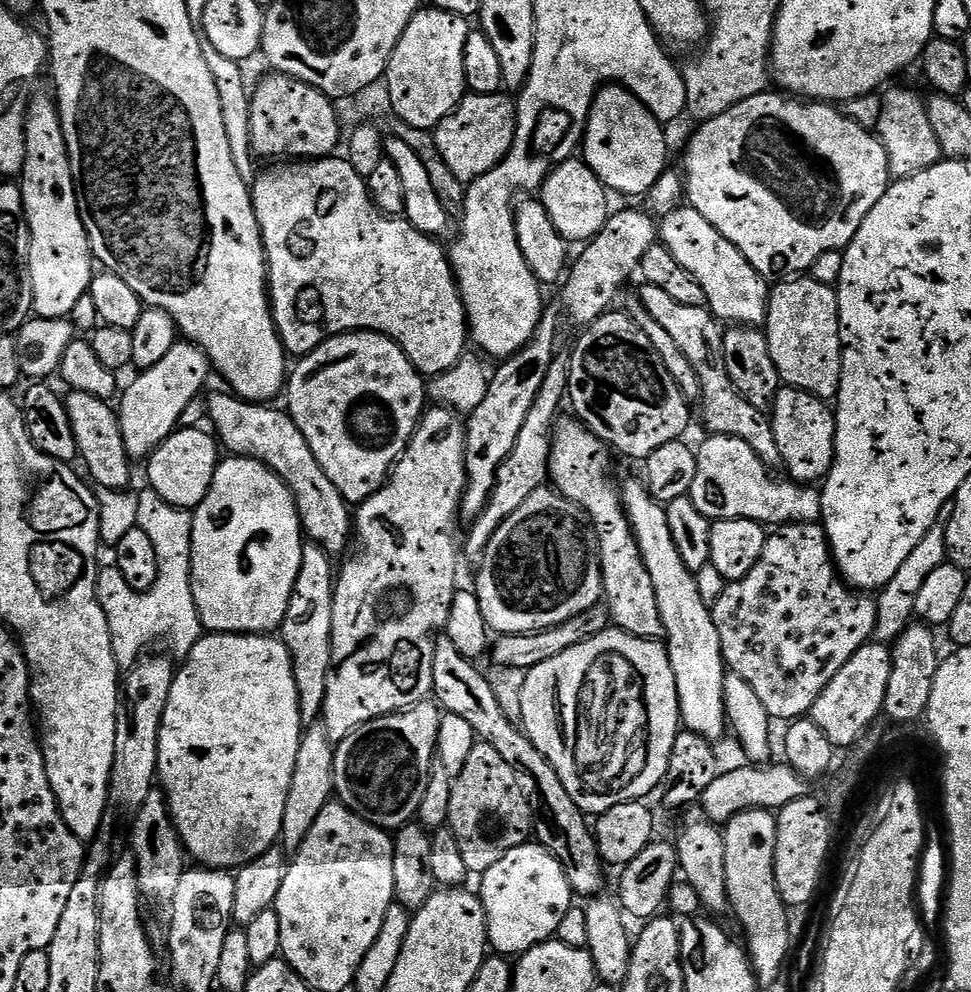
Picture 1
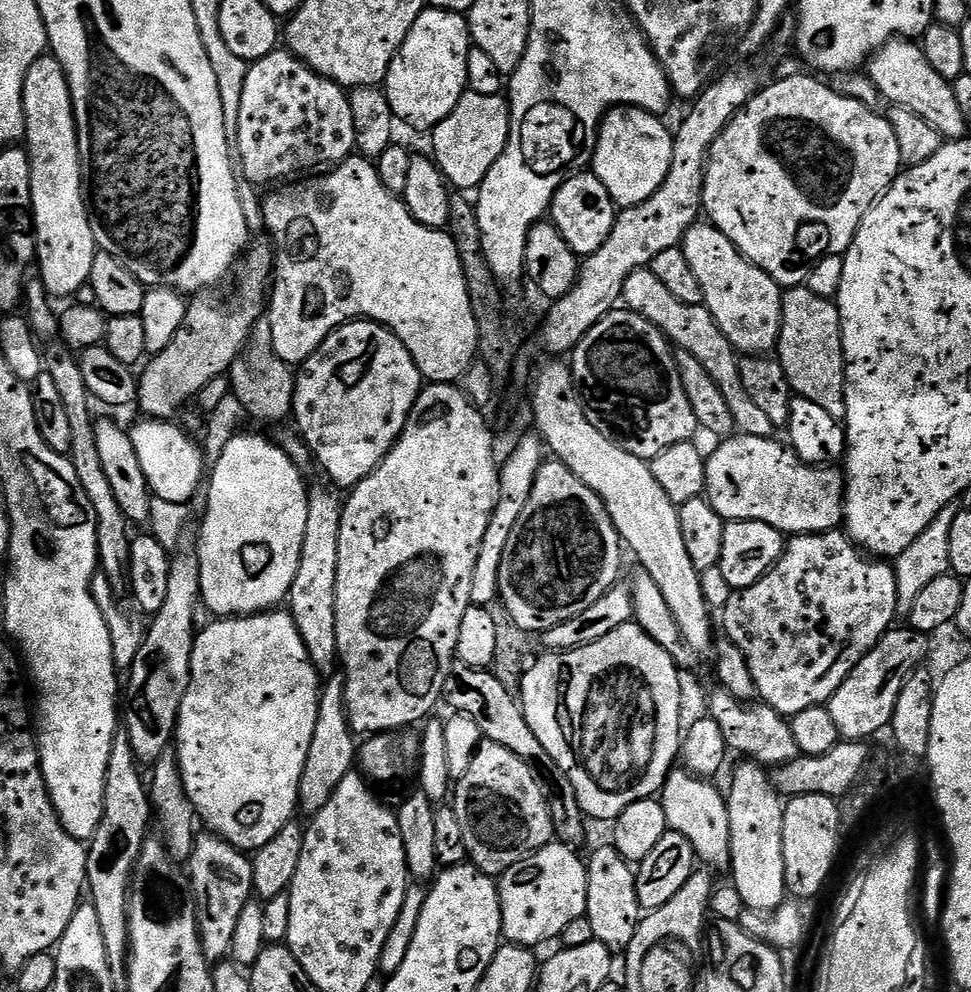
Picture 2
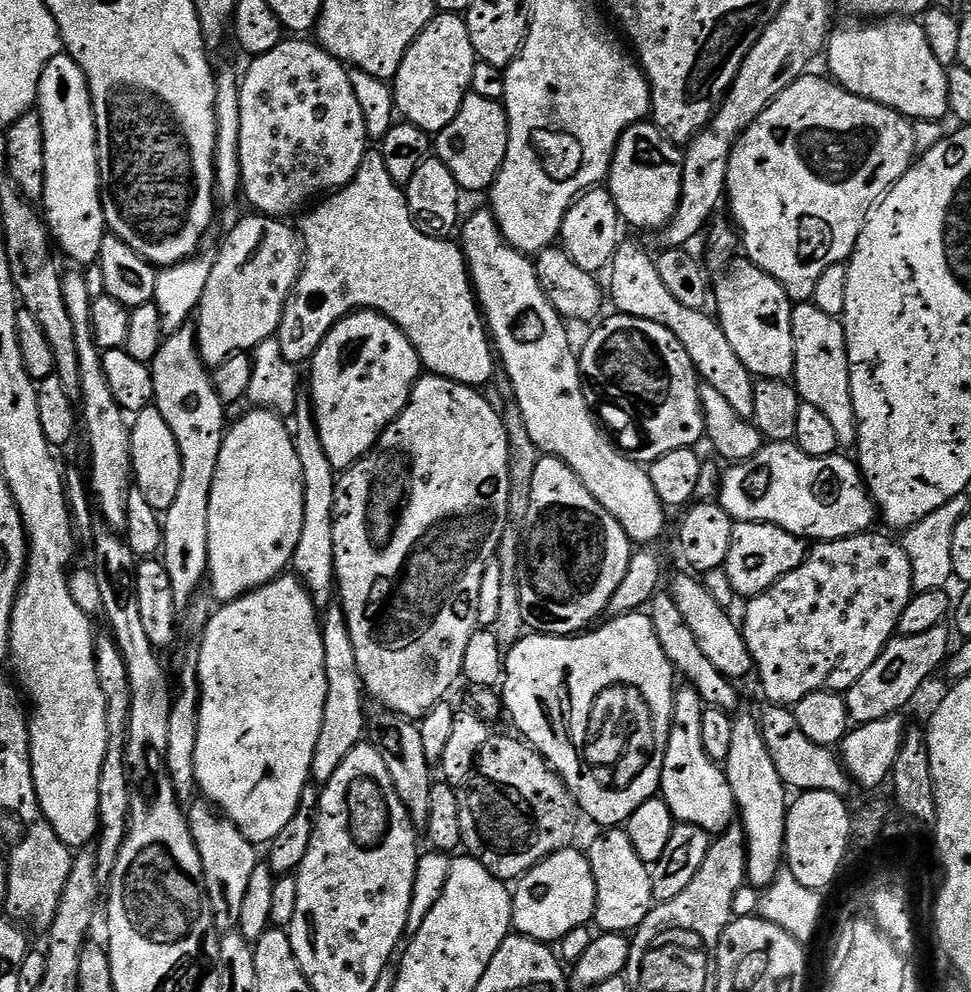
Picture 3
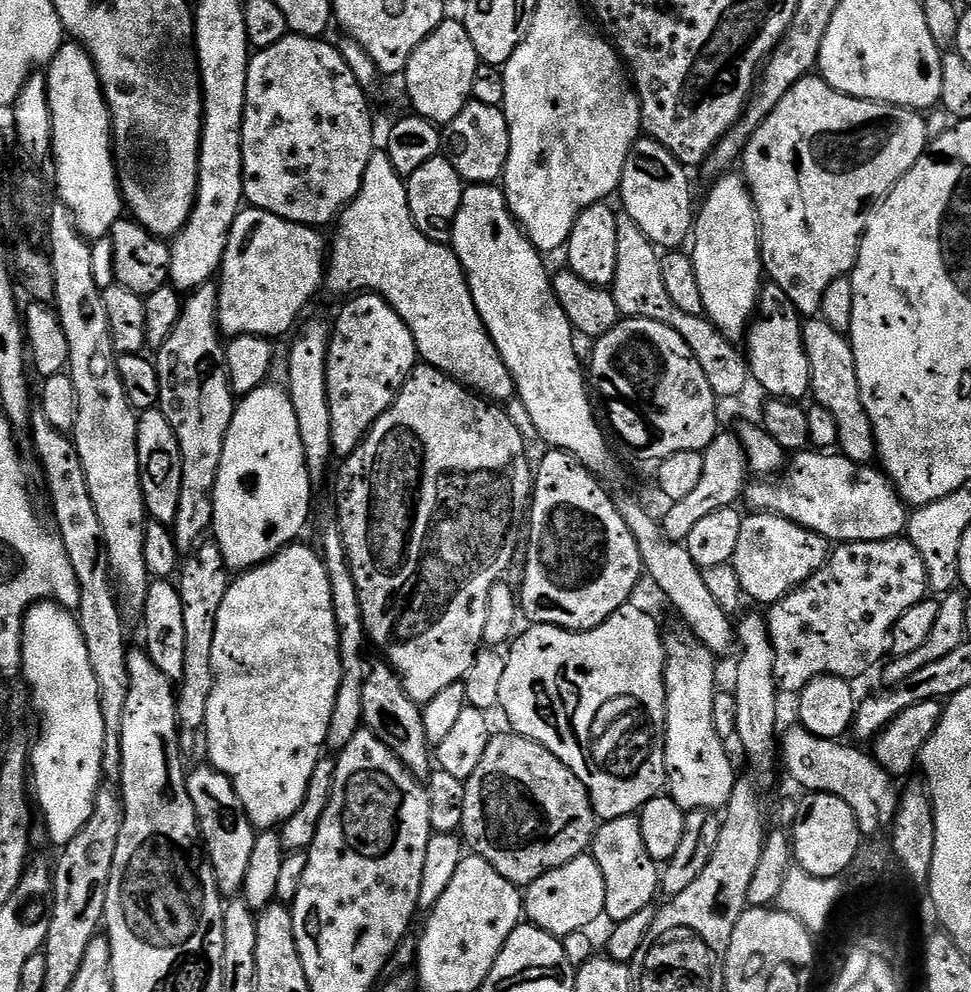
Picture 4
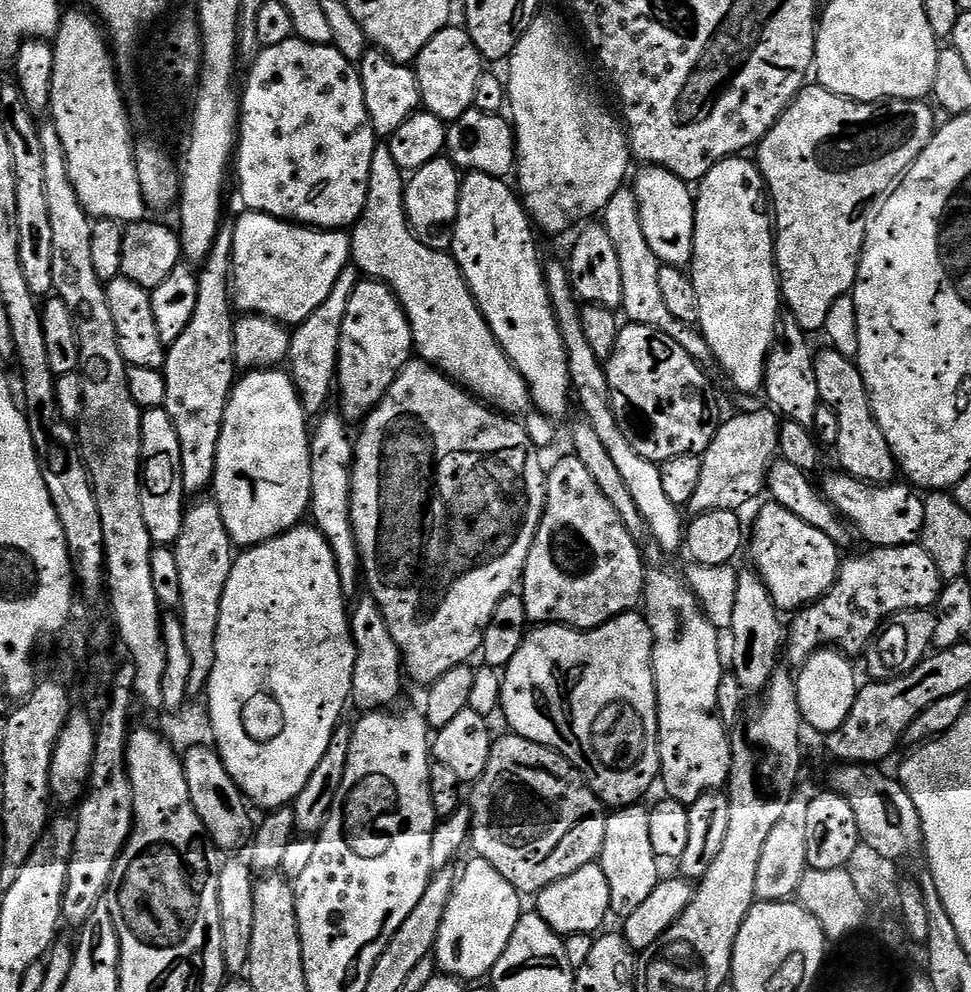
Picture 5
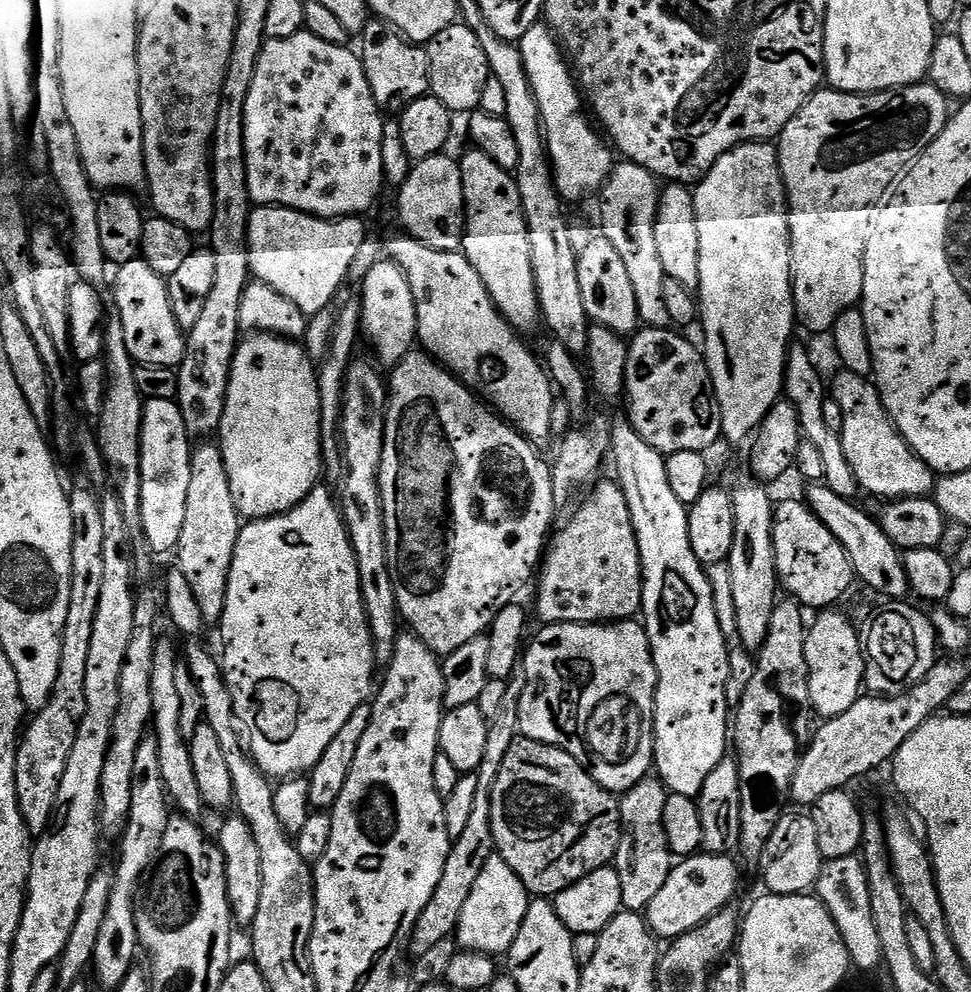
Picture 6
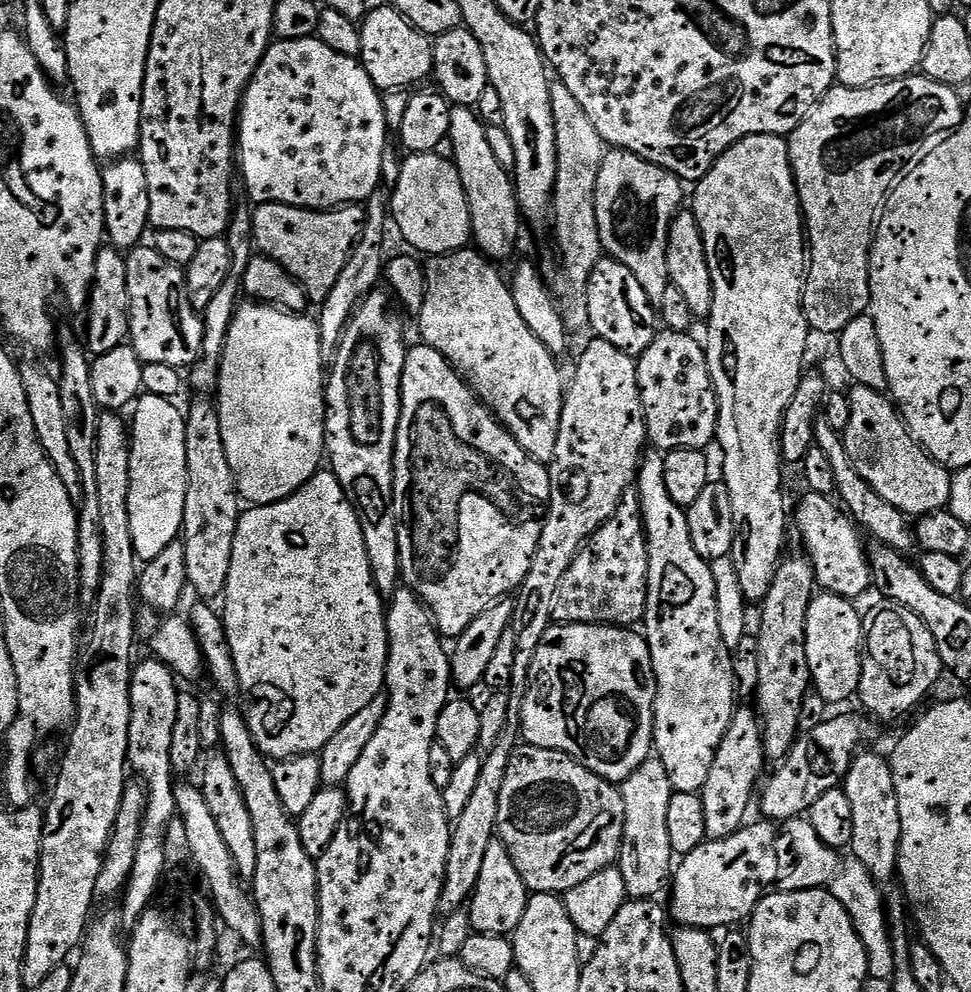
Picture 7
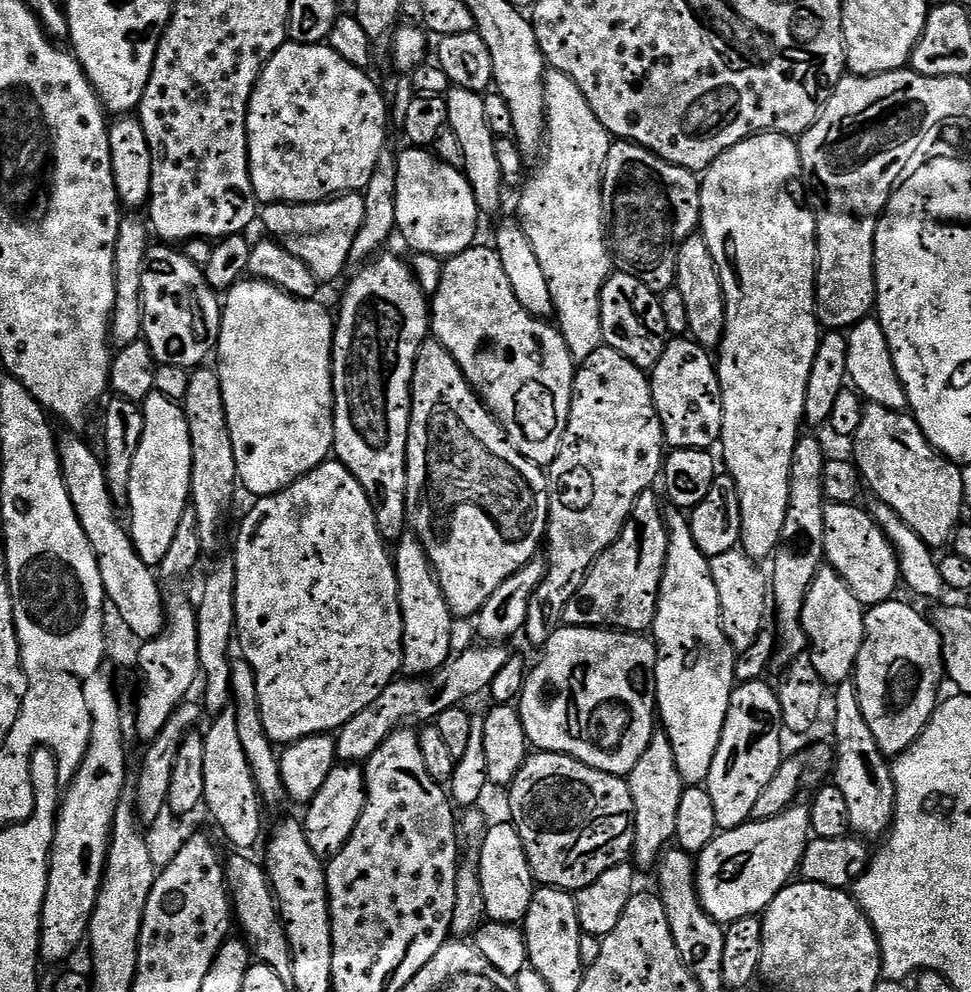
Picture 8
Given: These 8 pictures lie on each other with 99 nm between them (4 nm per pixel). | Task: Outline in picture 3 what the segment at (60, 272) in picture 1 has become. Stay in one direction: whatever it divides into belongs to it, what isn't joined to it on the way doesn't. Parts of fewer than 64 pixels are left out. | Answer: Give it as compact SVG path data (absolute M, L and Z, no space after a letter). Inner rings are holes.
M67 54L55 56L46 66L46 70L42 70L36 91L35 107L38 109L38 115L42 122L44 158L46 160L46 176L42 193L44 222L48 225L55 247L61 253L64 251L76 263L73 265L95 265L100 259L102 242L106 235L106 225L100 201L100 167L98 166L92 99L89 96L84 71L80 69L78 62L74 62L74 58L70 58Z

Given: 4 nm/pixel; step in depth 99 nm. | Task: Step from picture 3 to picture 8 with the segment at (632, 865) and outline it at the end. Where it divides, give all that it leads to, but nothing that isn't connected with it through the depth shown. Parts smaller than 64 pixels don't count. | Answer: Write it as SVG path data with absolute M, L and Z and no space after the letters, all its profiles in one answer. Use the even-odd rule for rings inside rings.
M663 734L653 735L650 746L646 746L646 754L638 758L638 766L634 766L634 770L628 773L626 779L634 802L634 842L631 859L637 869L652 870L657 867L657 861L673 843L678 822L678 806L682 802L686 787L676 769L670 738Z

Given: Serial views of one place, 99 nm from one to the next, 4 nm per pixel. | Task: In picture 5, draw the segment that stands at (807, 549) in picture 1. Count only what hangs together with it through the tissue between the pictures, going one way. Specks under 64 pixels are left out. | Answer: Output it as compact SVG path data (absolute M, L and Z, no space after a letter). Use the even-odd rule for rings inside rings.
M920 542L893 548L872 548L865 556L852 556L840 565L831 590L815 604L791 617L786 660L802 666L821 648L835 646L845 654L860 652L894 612L928 610L940 599L946 581Z

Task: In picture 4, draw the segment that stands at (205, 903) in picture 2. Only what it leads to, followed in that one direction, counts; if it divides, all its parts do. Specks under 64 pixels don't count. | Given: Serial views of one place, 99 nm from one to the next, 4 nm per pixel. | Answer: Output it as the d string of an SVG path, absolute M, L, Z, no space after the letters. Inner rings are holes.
M211 766L203 767L196 768L193 772L191 769L187 773L186 790L196 811L196 820L200 823L200 838L208 863L214 870L218 890L221 894L236 894L243 889L246 870L250 866L250 854L254 851L258 832L240 807L236 792L226 774Z

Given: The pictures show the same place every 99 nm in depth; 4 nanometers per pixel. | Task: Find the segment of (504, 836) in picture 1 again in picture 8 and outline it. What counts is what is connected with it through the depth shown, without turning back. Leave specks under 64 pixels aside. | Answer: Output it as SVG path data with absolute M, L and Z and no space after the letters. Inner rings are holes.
M536 750L524 761L522 770L518 770L518 774L513 778L507 792L508 808L512 811L510 823L516 827L518 838L522 840L522 846L526 850L526 858L530 862L532 879L537 885L545 888L563 888L565 892L575 894L580 889L590 886L590 882L602 878L602 874L606 874L606 870L625 863L631 857L632 843L634 842L634 818L632 817L634 814L634 802L630 794L630 786L625 777L606 774L602 770L594 770L590 766L578 762L572 756L563 756L560 752L542 752Z

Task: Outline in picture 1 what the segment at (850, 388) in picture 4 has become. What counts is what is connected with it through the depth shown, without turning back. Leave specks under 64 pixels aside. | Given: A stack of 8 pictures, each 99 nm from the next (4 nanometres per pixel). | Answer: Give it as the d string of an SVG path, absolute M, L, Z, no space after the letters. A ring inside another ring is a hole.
M788 278L771 289L768 294L768 317L764 319L762 331L770 346L770 358L778 366L781 381L787 387L797 388L825 402L835 401L840 393L840 307L836 288L811 278Z

